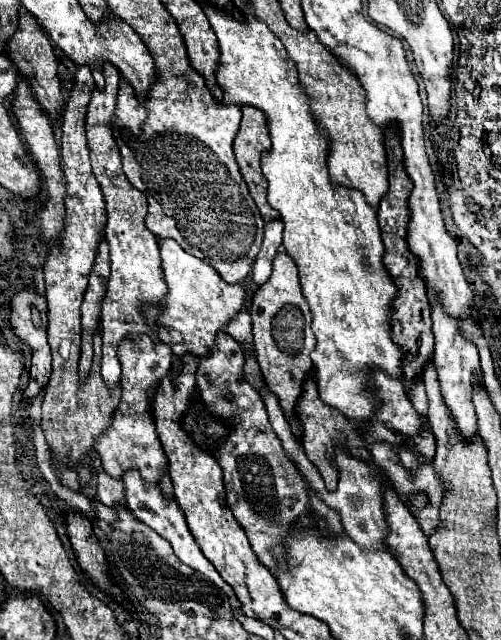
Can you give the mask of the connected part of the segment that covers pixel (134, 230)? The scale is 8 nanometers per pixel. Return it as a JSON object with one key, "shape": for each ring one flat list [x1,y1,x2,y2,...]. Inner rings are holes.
{"shape":[[103,63,103,75,105,75,105,87,103,91,95,89,93,99,87,107,87,145,89,145,89,159,93,165,93,175,97,177,103,199,105,199,105,213,107,213,107,225,105,225,105,241,109,245,109,261,111,261,111,273,107,281,107,293,101,307,101,335,103,335,103,359,101,359,101,375,107,387,115,387,121,381,121,365,117,359,117,347,119,341,127,335,139,331,147,333,149,337,157,339,157,333,151,331,151,327,145,325,145,317,141,313,141,307,145,303,161,303,165,299,165,279,161,271,161,257,159,257,159,245,155,235,145,227,145,215,147,215,147,199,145,195,135,189,123,169,121,169,121,155,117,149,117,143,111,135,111,115,115,111,117,103,117,91,119,91,119,71]]}

